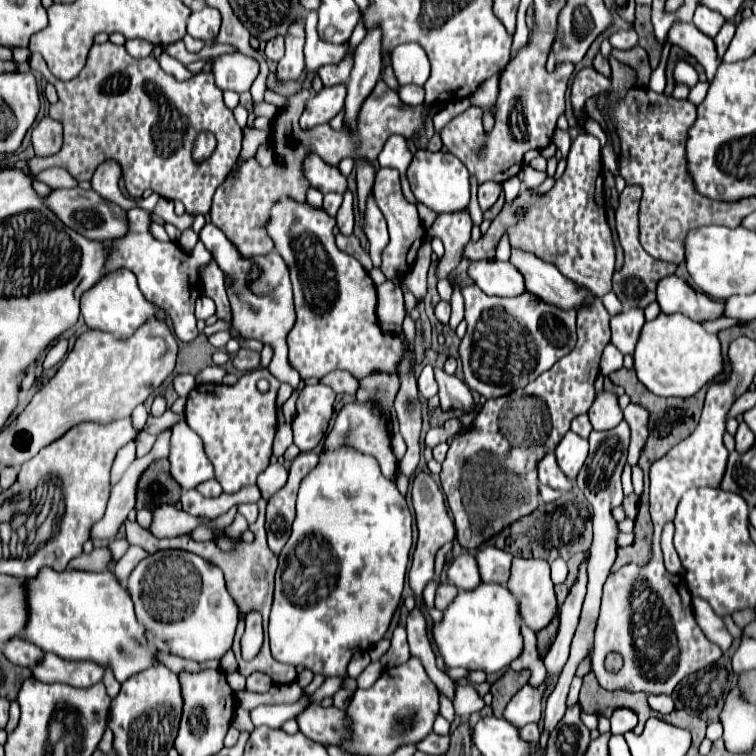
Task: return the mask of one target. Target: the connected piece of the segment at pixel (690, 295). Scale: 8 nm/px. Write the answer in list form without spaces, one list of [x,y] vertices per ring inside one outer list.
[[[668,276],[658,282],[656,302],[660,304],[660,310],[664,314],[680,312],[684,316],[690,316],[696,322],[720,318],[724,308],[722,302],[708,298],[706,294],[692,288],[686,280],[678,276]]]

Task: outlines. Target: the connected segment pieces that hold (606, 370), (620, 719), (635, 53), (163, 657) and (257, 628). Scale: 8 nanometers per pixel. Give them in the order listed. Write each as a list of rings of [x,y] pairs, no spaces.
[[[612,344],[606,346],[604,354],[602,354],[602,362],[600,362],[600,372],[604,376],[608,376],[610,372],[614,370],[620,370],[622,368],[622,352],[618,348],[614,348]]]
[[[616,708],[614,714],[610,716],[610,724],[612,724],[612,734],[624,734],[636,728],[638,716],[628,708]]]
[[[636,46],[628,51],[620,51],[612,48],[611,53],[618,61],[636,70],[636,82],[634,87],[648,86],[652,69],[648,55],[642,47]]]
[[[158,651],[156,654],[157,662],[165,665],[171,671],[176,674],[179,674],[183,670],[190,673],[197,673],[207,668],[219,668],[219,660],[210,660],[205,662],[195,662],[192,660],[180,658],[179,656],[174,656],[172,654],[167,654],[161,651]]]
[[[250,612],[246,616],[246,630],[242,636],[242,648],[254,646],[260,648],[262,646],[262,616],[258,612]]]

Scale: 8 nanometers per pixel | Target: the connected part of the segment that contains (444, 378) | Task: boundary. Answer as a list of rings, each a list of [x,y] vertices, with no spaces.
[[[434,370],[434,374],[436,374],[438,388],[440,388],[442,412],[450,412],[450,410],[460,410],[462,414],[474,412],[476,404],[470,394],[470,388],[466,388],[464,381],[455,375],[446,374],[444,370]]]

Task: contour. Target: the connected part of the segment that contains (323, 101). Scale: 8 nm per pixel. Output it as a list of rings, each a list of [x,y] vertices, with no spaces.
[[[344,84],[322,88],[314,98],[306,102],[306,108],[300,116],[300,126],[312,128],[312,126],[330,122],[344,108],[344,100],[346,100]]]

